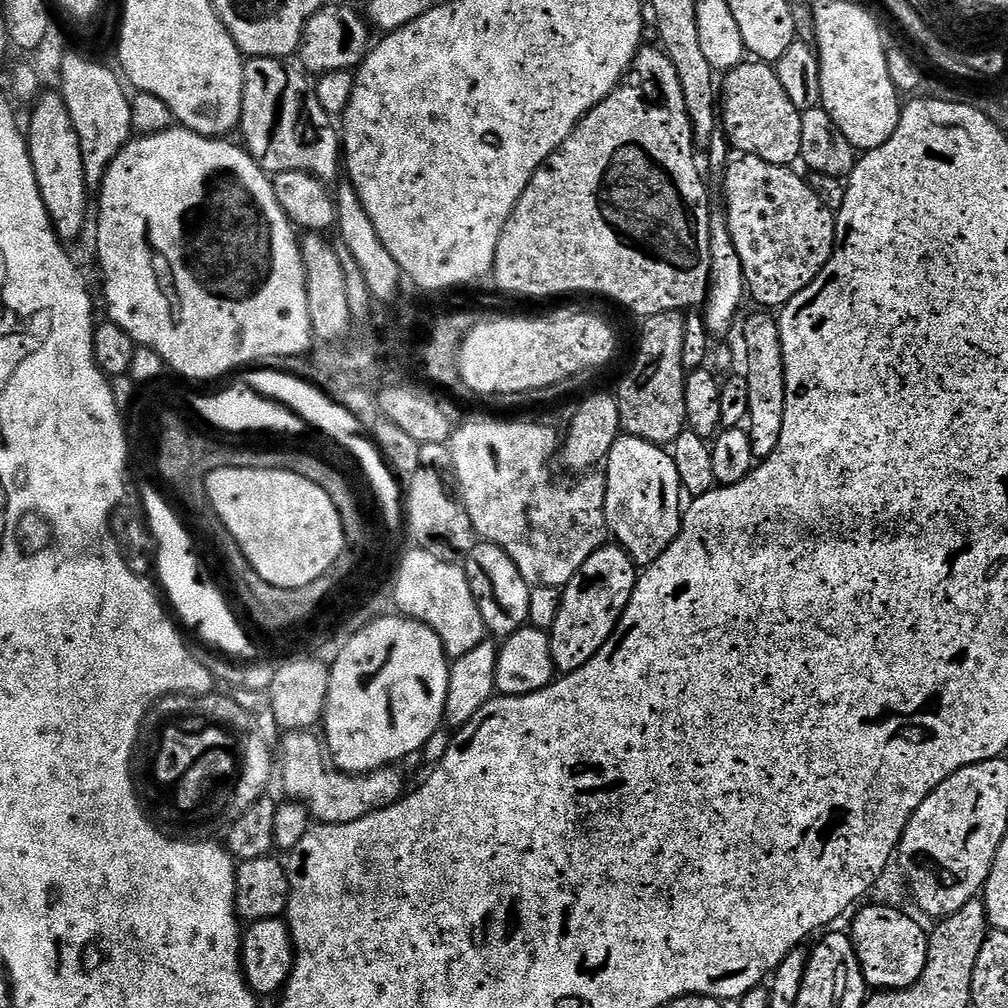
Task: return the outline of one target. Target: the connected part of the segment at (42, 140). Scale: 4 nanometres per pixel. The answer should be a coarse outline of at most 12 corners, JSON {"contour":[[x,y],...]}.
{"contour":[[59,91],[35,101],[28,153],[61,241],[79,238],[90,189]]}

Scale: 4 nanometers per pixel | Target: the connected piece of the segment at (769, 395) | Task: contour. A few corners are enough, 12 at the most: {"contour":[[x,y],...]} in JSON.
{"contour":[[744,324],[747,428],[757,461],[782,438],[786,374],[780,325]]}

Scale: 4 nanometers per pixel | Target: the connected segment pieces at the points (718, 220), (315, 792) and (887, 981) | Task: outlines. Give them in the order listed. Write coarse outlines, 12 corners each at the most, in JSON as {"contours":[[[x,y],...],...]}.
{"contours":[[[716,127],[706,146],[710,214],[709,337],[726,335],[747,284],[723,197],[732,148]],[[315,731],[278,748],[285,797],[321,824],[358,822],[406,795],[399,767],[330,767]],[[872,904],[852,945],[872,990],[909,988],[926,970],[929,933]]]}

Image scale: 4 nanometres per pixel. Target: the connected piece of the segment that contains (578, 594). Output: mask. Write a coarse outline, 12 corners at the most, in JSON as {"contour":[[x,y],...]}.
{"contour":[[605,543],[562,589],[550,630],[557,673],[604,648],[638,566]]}

